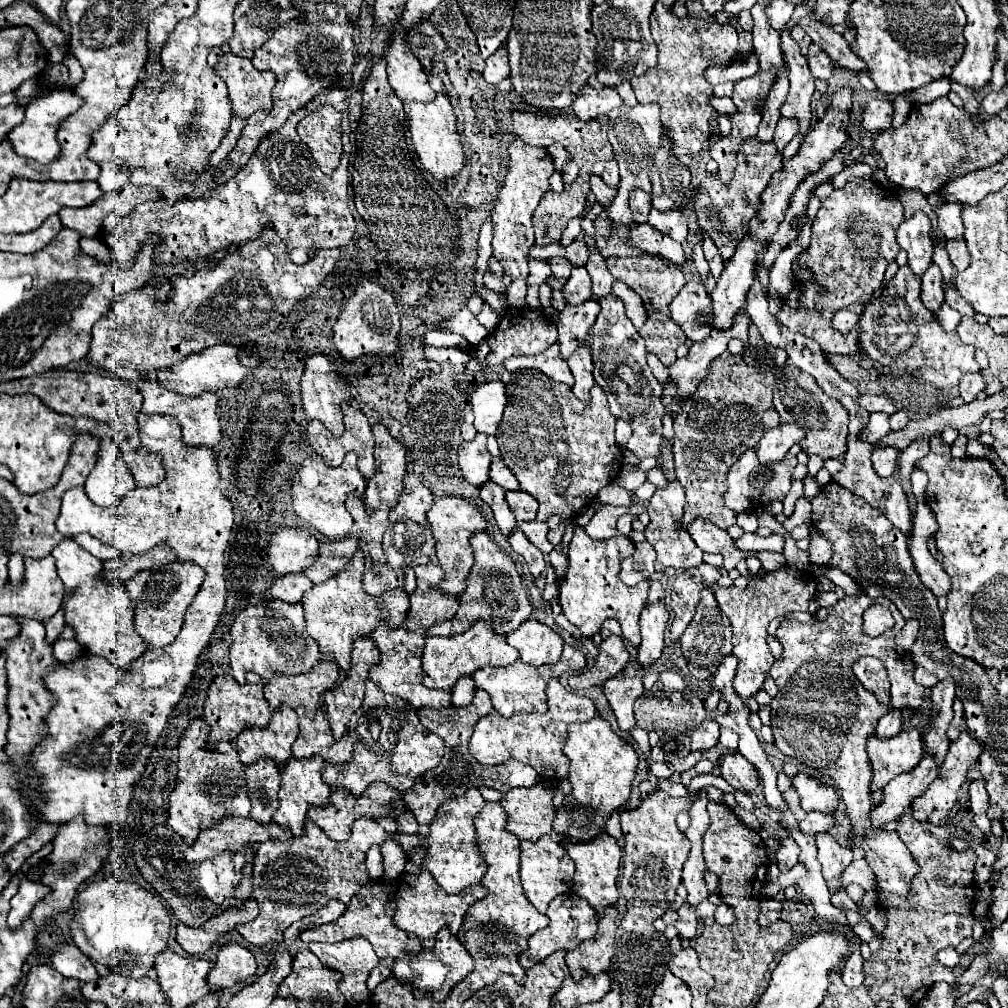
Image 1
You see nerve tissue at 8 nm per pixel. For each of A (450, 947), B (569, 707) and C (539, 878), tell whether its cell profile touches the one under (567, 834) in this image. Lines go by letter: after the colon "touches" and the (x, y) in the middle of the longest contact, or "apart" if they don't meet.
A: apart
B: touches (566, 739)
C: touches (558, 842)

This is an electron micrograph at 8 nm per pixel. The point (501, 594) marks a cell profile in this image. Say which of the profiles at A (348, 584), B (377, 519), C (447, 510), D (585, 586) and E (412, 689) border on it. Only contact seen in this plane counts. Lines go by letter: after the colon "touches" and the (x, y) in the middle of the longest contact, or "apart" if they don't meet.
A: apart
B: apart
C: touches (471, 566)
D: apart
E: touches (445, 620)

